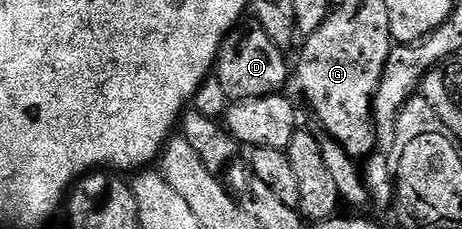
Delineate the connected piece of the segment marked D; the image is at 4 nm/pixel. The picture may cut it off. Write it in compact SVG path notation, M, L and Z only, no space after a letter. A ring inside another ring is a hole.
M240 22L221 42L213 75L220 80L228 101L274 96L284 91L287 80L289 84L289 64L287 68L287 60L283 56L286 56L284 49L278 48L259 24Z

